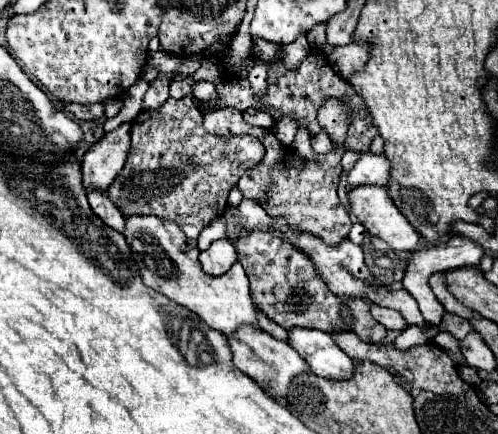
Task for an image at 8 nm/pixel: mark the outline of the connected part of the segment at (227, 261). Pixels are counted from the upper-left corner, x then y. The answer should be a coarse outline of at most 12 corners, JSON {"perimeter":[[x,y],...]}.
{"perimeter":[[227,238],[211,242],[199,260],[207,274],[225,274],[237,262]]}

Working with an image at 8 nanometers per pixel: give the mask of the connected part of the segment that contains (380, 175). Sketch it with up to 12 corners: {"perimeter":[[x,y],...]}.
{"perimeter":[[363,154],[347,174],[357,186],[387,186],[389,160]]}

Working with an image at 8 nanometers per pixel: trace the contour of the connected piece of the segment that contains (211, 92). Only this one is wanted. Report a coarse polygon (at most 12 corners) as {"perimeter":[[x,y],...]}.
{"perimeter":[[195,82],[193,96],[201,104],[217,104],[211,82]]}

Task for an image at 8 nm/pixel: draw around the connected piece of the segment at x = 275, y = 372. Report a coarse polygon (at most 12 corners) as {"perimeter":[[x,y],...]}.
{"perimeter":[[241,326],[235,366],[277,402],[309,364],[287,342]]}

